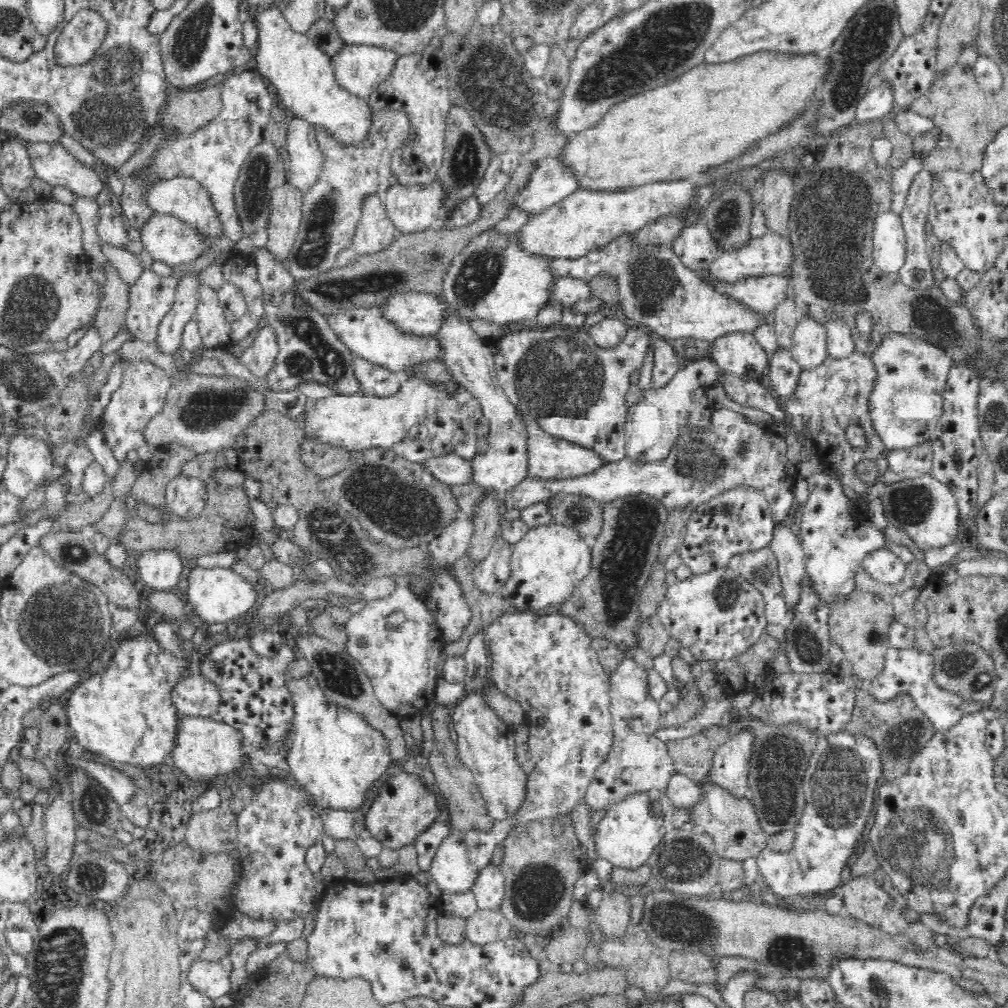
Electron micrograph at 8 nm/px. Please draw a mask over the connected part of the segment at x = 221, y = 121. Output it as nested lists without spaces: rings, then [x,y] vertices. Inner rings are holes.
[[[252,67],[231,72],[231,75],[222,83],[221,98],[223,107],[215,119],[190,135],[179,137],[174,142],[165,143],[155,152],[149,162],[153,164],[153,176],[161,176],[163,180],[170,180],[170,178],[175,177],[190,177],[204,184],[207,191],[214,196],[216,207],[221,213],[221,218],[224,219],[226,236],[234,242],[238,242],[243,236],[240,233],[240,225],[236,220],[236,213],[234,213],[234,197],[232,197],[234,184],[239,178],[242,166],[250,156],[252,148],[264,140],[263,132],[268,120],[270,120],[276,99],[266,80]]]

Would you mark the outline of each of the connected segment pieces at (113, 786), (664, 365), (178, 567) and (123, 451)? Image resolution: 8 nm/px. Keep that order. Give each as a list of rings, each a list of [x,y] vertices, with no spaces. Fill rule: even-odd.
[[[69,760],[70,764],[86,771],[92,775],[108,790],[112,799],[119,805],[131,804],[138,796],[138,784],[132,776],[120,772],[116,766],[102,760],[87,762],[82,760]]]
[[[653,336],[654,344],[654,370],[652,386],[661,387],[666,384],[671,376],[680,368],[679,357],[673,349],[671,340],[664,336]]]
[[[152,550],[138,556],[134,576],[159,591],[171,590],[180,582],[186,560],[176,551]]]
[[[152,362],[131,363],[124,372],[121,388],[112,394],[112,400],[98,423],[104,442],[111,449],[112,457],[119,465],[126,463],[128,452],[133,449],[136,449],[140,459],[145,461],[155,454],[155,447],[143,442],[141,430],[144,430],[153,415],[160,412],[168,387],[169,376]]]

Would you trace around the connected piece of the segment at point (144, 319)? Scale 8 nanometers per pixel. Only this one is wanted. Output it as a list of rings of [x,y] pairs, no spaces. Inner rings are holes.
[[[151,269],[142,272],[128,292],[126,325],[134,335],[153,340],[157,326],[174,305],[177,282],[174,277],[159,275]]]

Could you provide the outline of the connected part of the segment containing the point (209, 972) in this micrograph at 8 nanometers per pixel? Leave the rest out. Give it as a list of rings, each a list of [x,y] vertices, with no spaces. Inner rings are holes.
[[[196,958],[187,970],[186,980],[199,992],[211,999],[228,995],[231,992],[229,972],[220,962]]]

